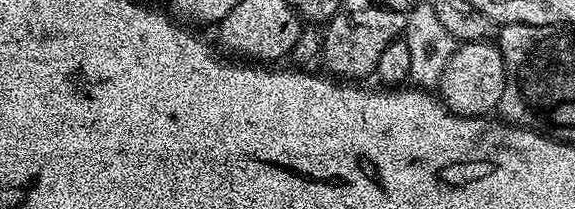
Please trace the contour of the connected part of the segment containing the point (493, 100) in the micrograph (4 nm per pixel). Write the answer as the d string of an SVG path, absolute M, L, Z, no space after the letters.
M496 42L463 43L453 52L439 84L439 98L450 112L466 117L485 117L501 106L505 66Z

